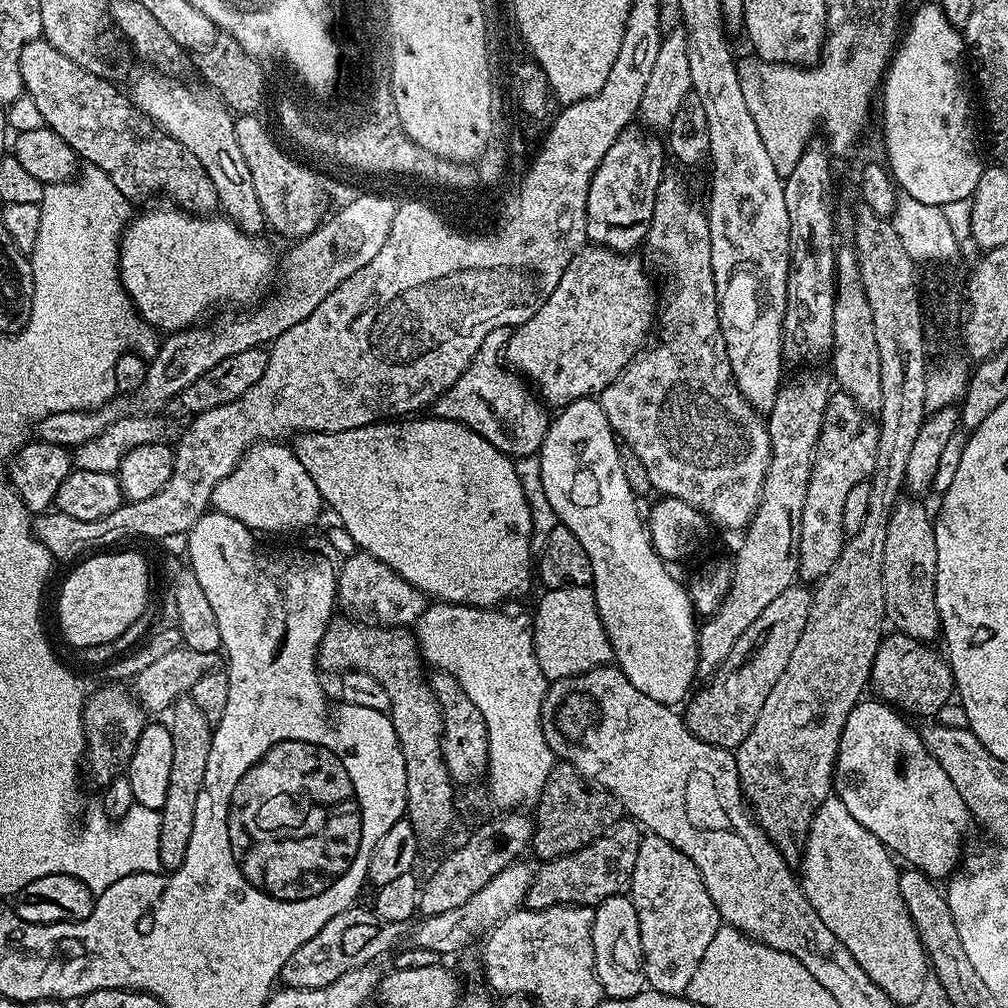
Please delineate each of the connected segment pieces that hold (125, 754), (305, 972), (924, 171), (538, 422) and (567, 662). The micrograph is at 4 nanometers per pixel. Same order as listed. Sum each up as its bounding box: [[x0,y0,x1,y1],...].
[[84,682,146,785],[279,906,405,990],[882,3,985,206],[432,328,550,459],[532,587,614,680]]

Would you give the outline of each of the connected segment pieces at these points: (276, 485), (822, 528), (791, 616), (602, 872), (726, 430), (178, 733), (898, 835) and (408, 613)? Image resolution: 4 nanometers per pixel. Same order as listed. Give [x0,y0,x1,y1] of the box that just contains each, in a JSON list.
[[211,442,322,532],[798,391,879,581],[684,582,813,750],[524,819,642,910],[598,175,772,530],[158,695,213,870],[834,698,974,877],[336,550,430,626]]

